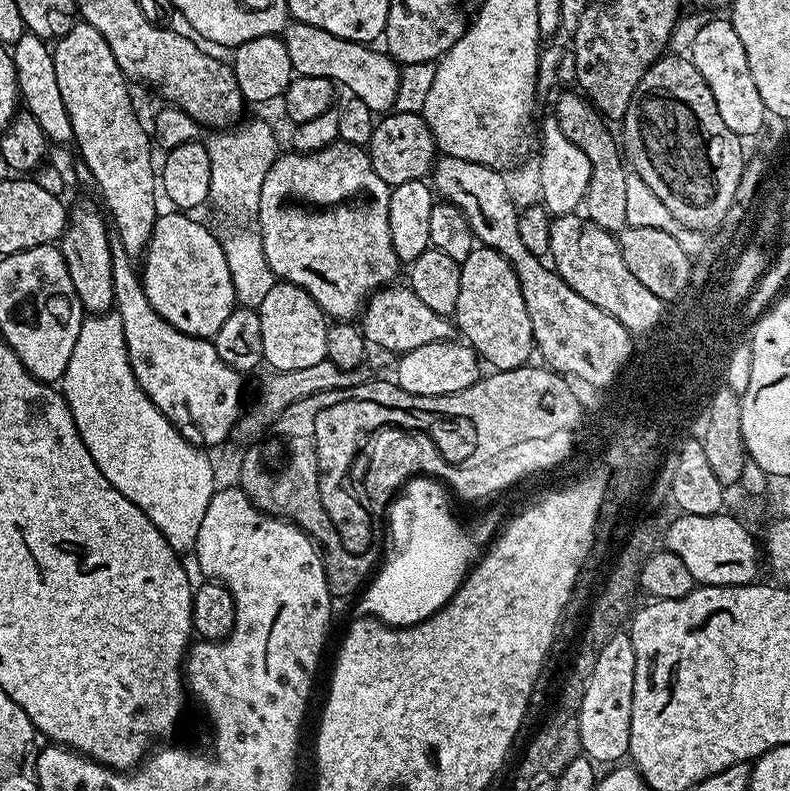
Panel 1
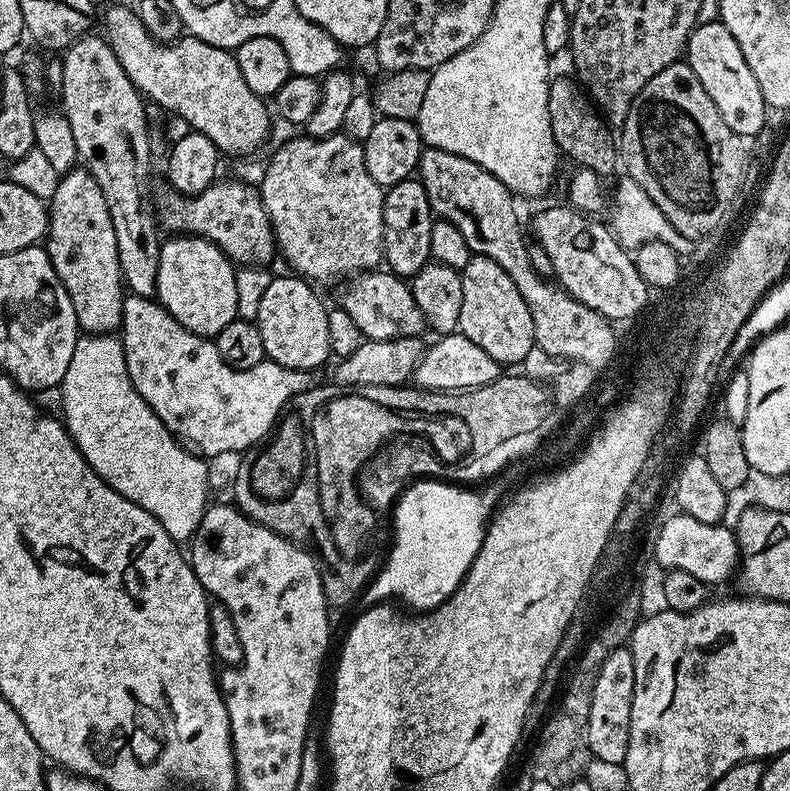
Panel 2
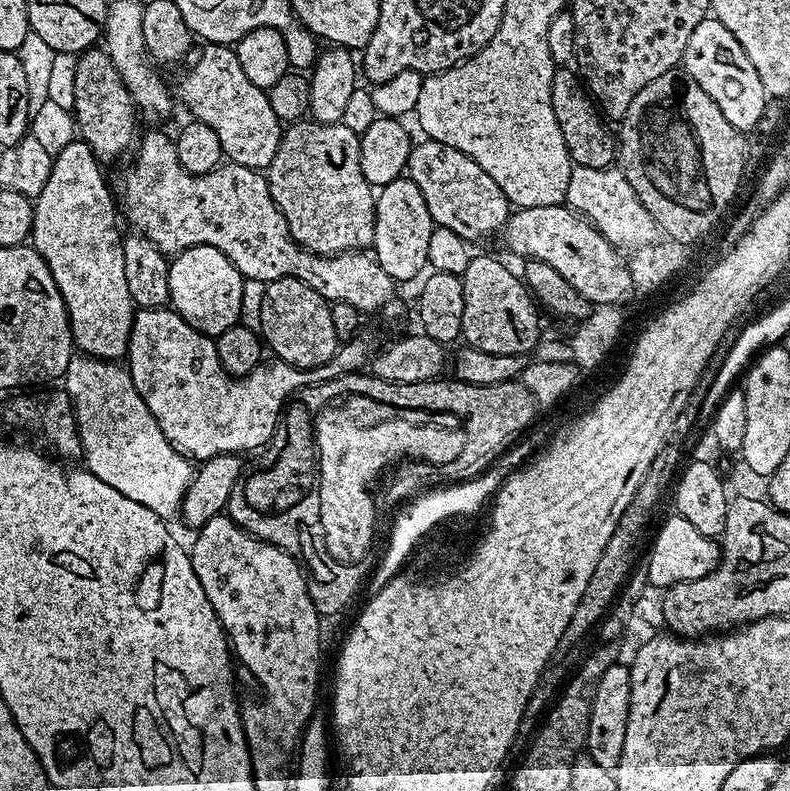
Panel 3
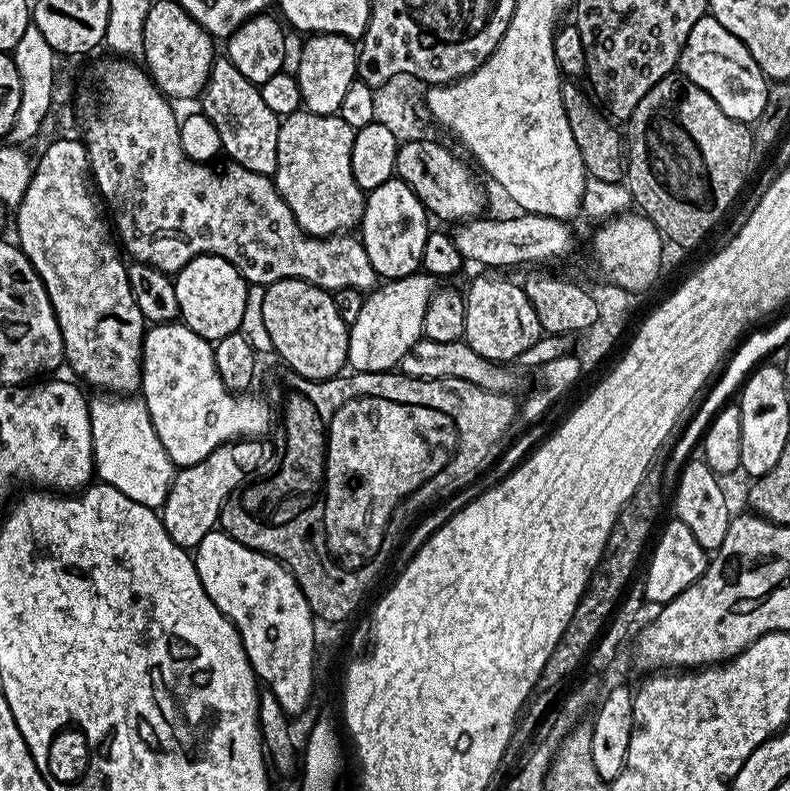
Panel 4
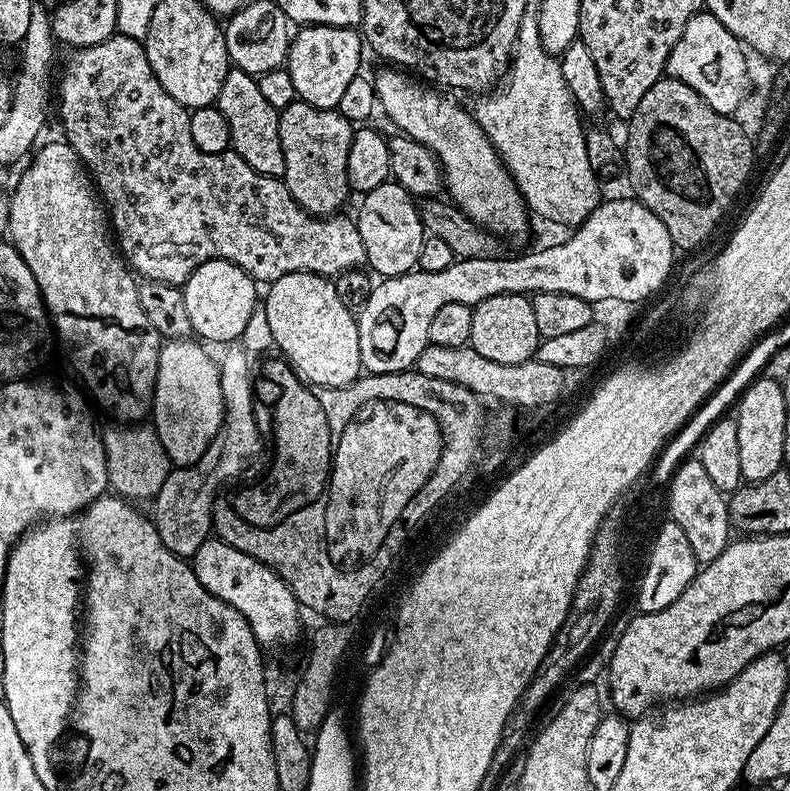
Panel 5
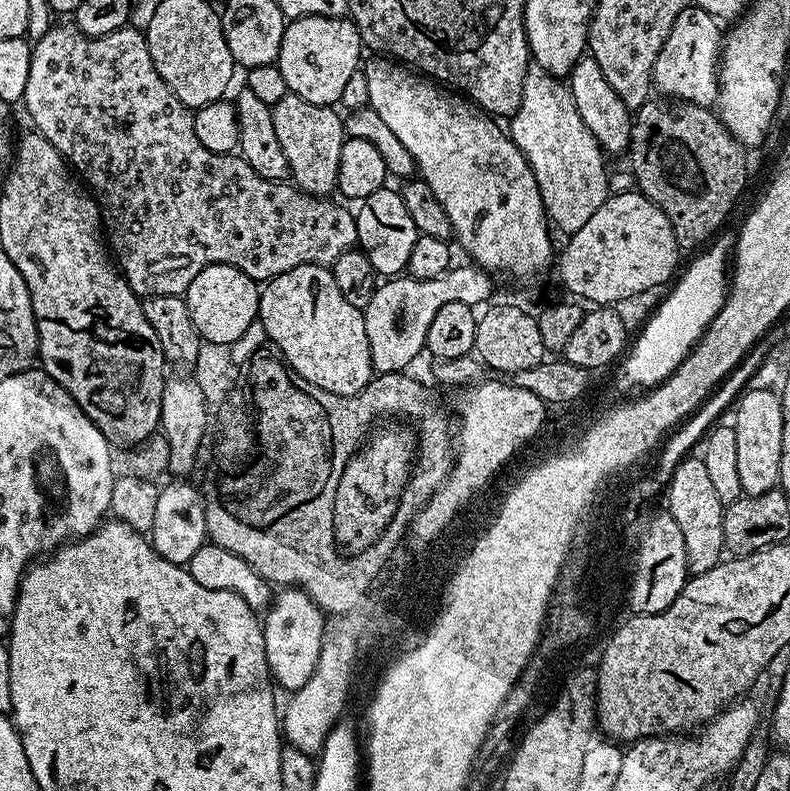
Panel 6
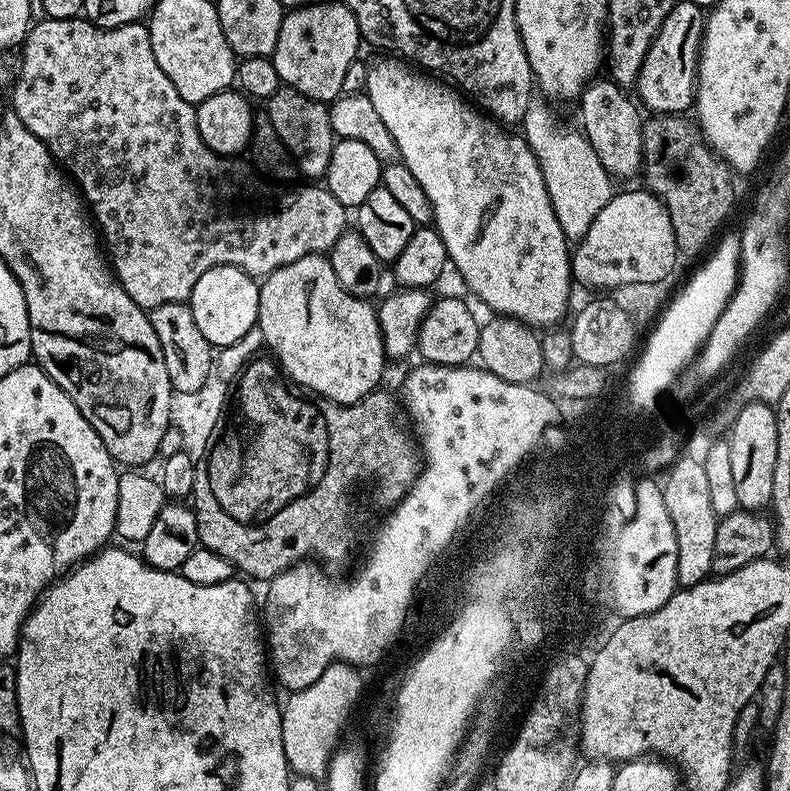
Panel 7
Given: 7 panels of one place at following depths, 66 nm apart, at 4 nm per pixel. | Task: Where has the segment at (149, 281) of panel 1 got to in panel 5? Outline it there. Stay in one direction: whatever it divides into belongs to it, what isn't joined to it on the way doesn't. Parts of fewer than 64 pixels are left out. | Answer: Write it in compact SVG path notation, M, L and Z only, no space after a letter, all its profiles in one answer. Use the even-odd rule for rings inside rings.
M208 260L198 266L182 285L186 314L190 318L193 333L201 341L213 340L219 346L239 341L242 330L246 330L246 322L250 322L250 314L254 314L258 307L256 288L257 281L229 260Z

